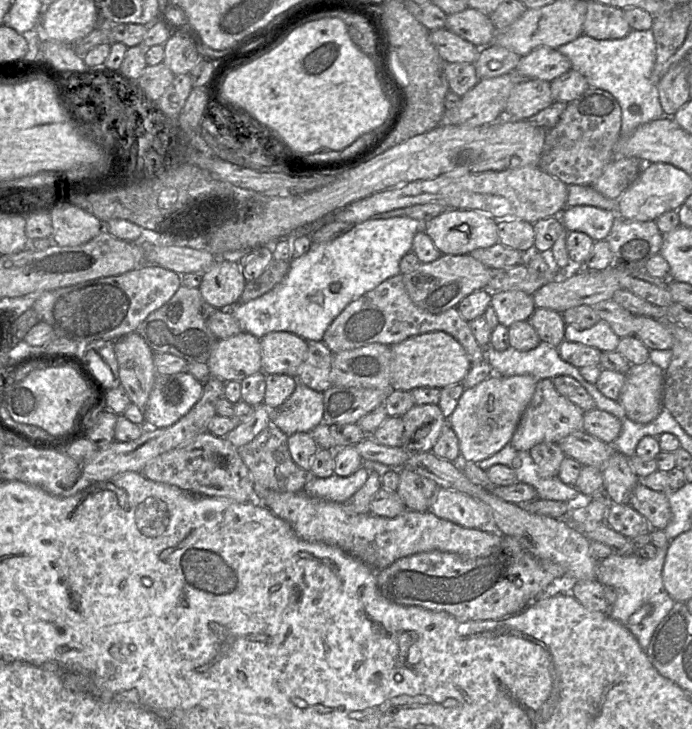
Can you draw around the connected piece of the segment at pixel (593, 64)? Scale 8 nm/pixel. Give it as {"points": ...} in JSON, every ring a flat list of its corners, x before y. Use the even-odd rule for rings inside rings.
{"points":[[632,30,626,37,612,40,597,40,580,35,557,50,570,60,573,70,586,78,590,88,605,90,617,100,622,111,620,138,630,135,645,123,666,116,659,101,660,80,654,72,656,44,652,30],[632,105,639,106,638,113,630,111]]}

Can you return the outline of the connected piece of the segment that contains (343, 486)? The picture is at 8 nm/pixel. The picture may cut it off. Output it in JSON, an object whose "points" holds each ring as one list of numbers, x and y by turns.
{"points":[[362,465,355,473,347,477,334,473,327,478,315,478,305,485,302,492,327,501,347,503,365,484,369,473,370,471]]}

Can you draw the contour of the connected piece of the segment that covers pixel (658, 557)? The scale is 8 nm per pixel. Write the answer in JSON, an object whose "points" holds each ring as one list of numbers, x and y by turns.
{"points":[[668,546,658,548,652,559,644,559,636,554,620,555,613,553,599,562,596,580,603,585,612,586,617,592,617,600,611,605,609,615,618,621,637,639,642,649,647,649,654,630,671,611,675,601,666,591,662,570]]}

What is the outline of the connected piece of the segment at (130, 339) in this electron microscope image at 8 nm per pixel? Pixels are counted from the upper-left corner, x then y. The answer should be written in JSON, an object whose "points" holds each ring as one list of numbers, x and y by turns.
{"points":[[135,331,114,341,121,386,143,412,157,377,154,351]]}

